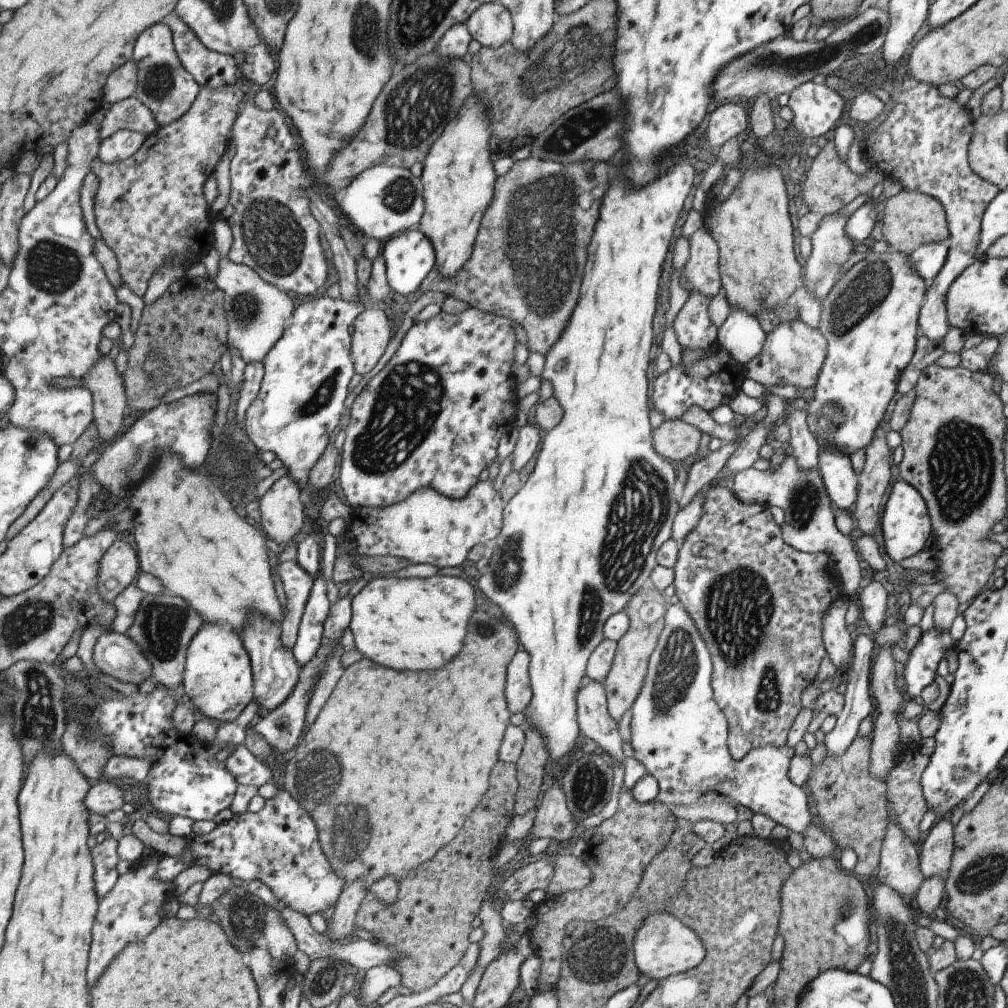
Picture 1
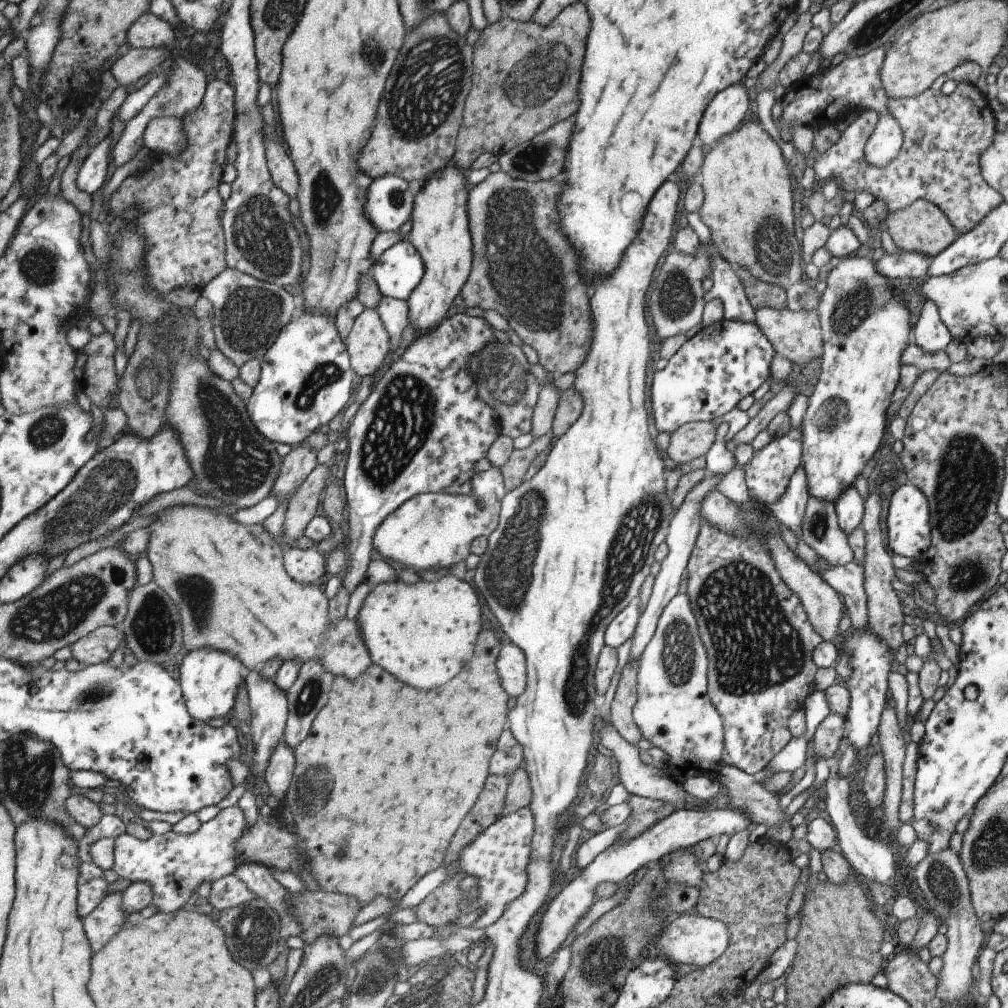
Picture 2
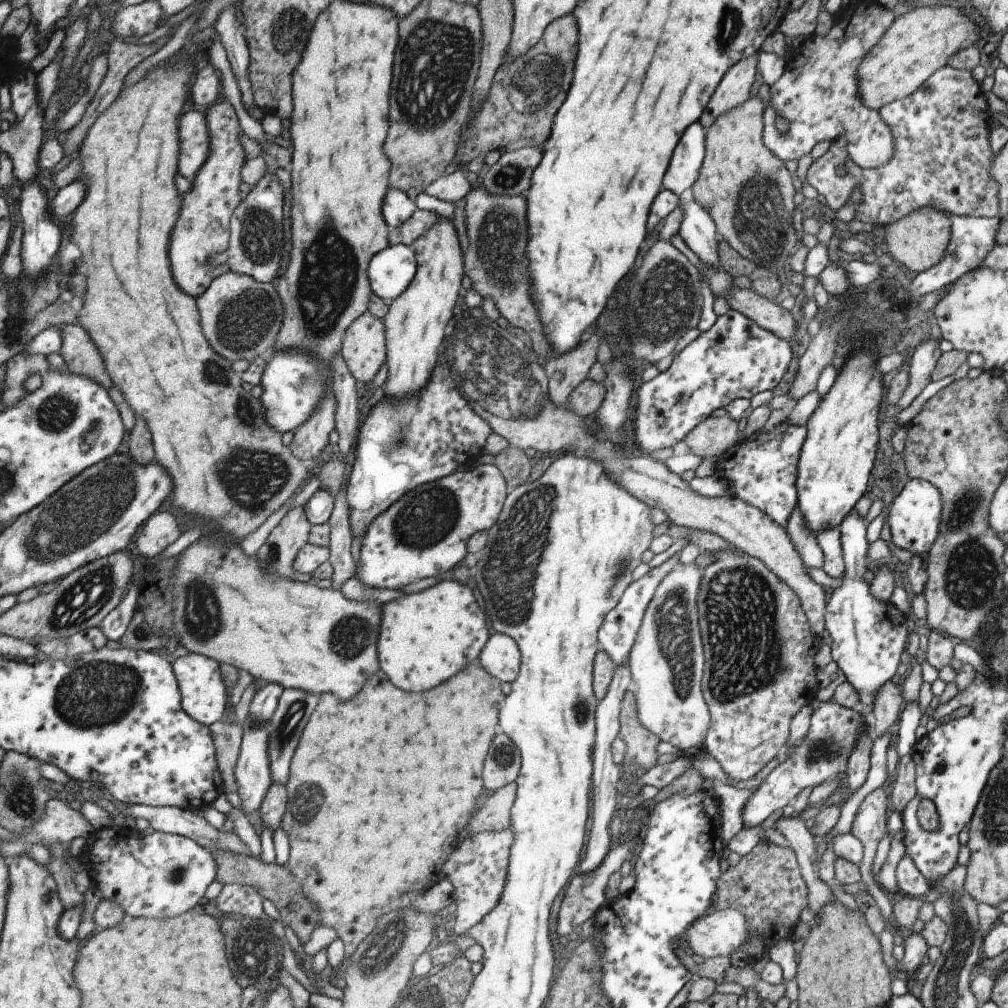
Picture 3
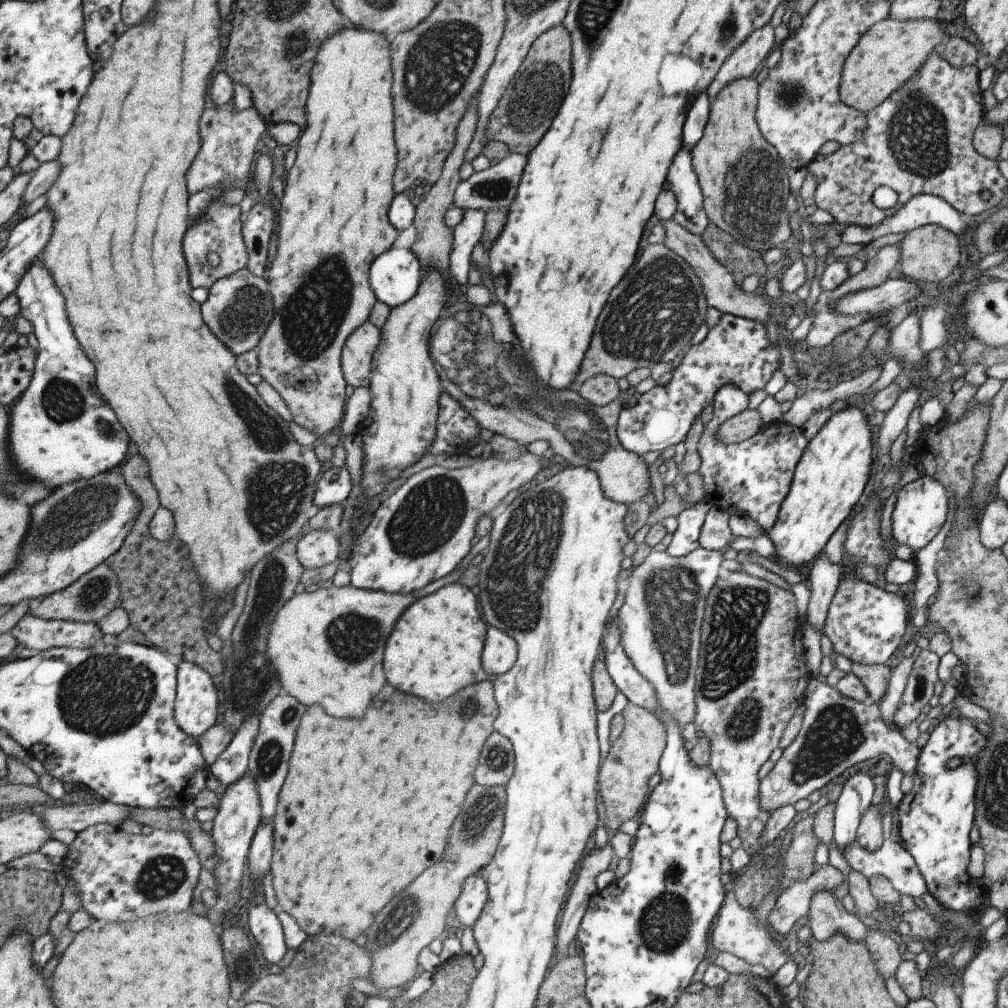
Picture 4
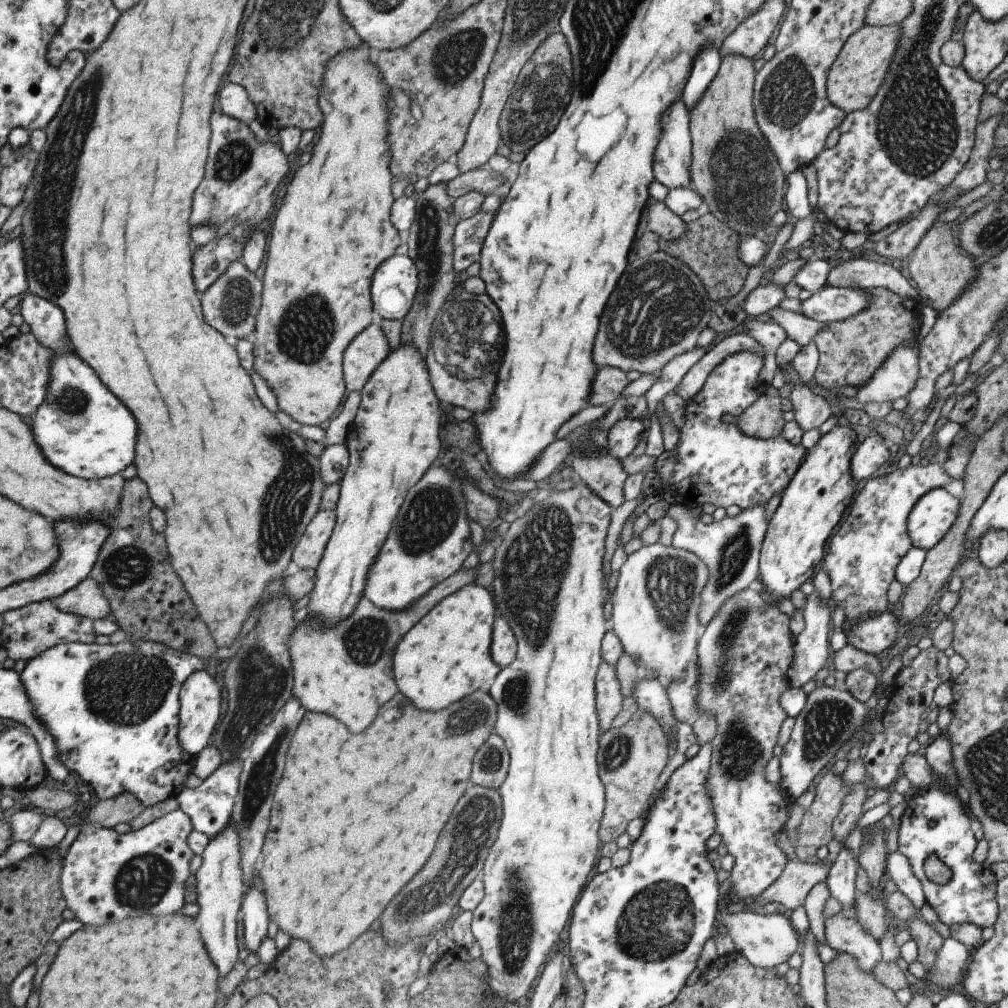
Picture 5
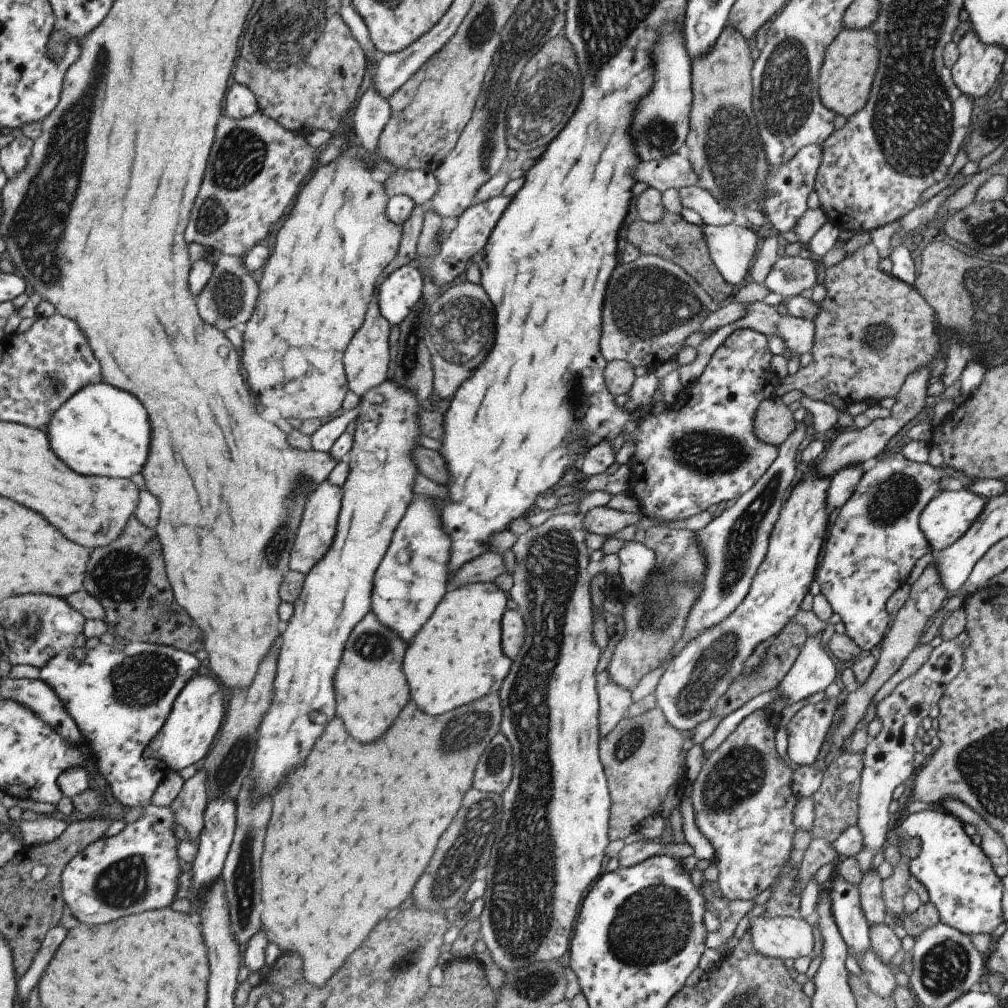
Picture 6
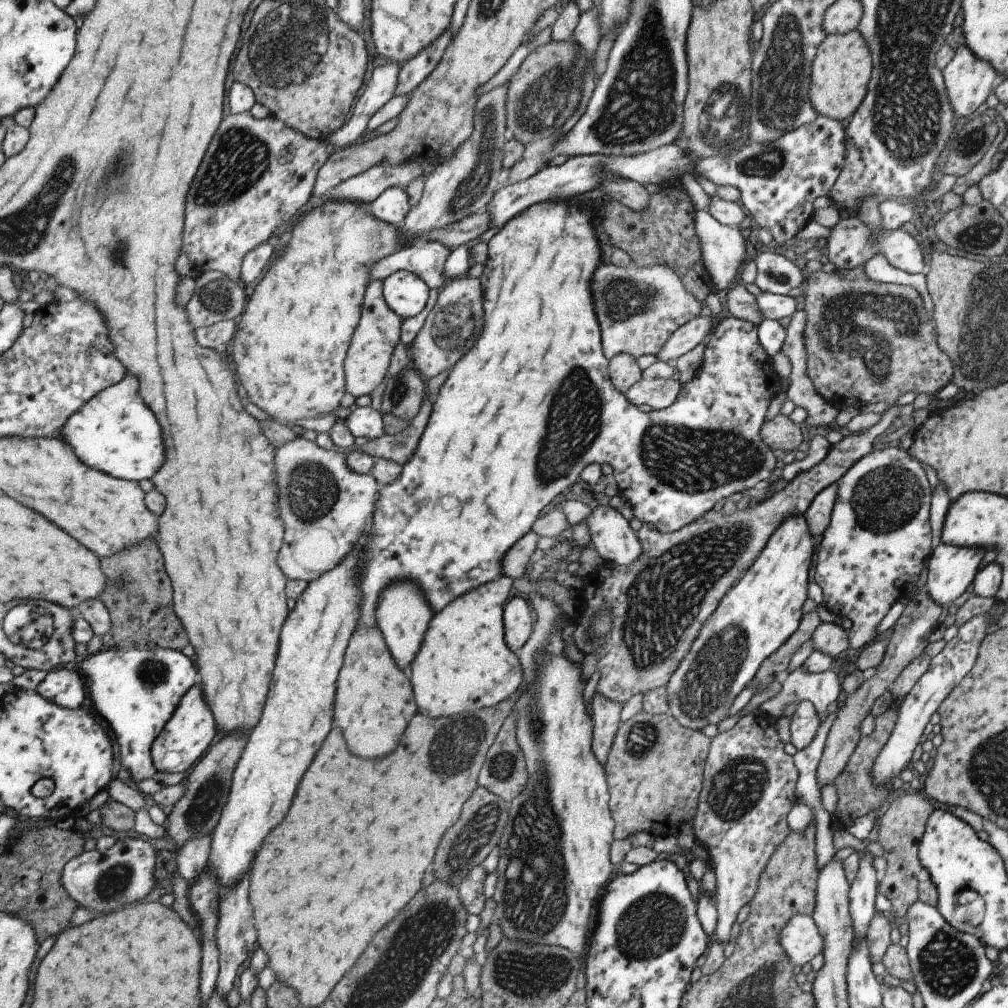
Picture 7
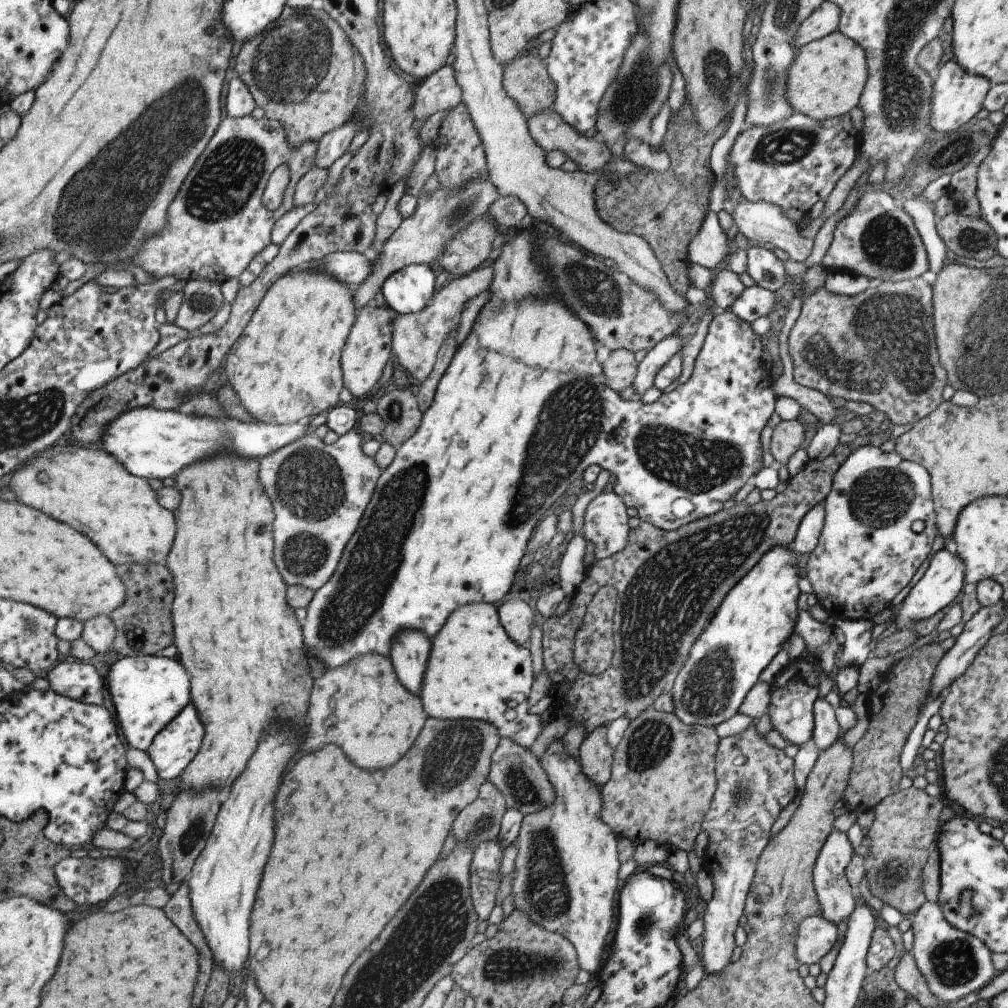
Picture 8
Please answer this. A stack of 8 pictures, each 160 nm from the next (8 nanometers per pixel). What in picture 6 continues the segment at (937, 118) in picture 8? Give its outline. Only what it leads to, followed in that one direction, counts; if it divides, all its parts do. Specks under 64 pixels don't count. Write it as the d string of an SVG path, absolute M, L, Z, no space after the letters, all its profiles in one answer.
M971 28L964 33L956 44L958 57L951 65L952 82L970 100L988 94L999 73L1006 53L999 45L986 45Z

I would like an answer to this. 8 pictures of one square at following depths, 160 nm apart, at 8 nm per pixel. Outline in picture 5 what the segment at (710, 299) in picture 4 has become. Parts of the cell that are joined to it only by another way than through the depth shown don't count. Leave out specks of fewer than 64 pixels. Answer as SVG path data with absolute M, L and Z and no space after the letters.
M652 201L647 206L647 229L661 238L662 242L675 241L684 235L687 225L673 214L662 202Z

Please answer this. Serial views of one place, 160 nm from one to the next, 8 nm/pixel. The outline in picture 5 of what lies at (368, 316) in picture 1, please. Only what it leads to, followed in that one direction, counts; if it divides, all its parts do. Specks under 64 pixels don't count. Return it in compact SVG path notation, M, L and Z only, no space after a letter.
M374 319L343 351L342 377L347 392L360 392L365 380L385 358L387 351L384 332Z

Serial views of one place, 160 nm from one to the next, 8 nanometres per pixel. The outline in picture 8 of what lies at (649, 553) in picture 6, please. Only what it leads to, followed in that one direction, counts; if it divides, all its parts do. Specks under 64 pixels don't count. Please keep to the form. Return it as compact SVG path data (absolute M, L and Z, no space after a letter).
M618 491L600 493L591 499L584 512L582 535L593 542L595 560L607 558L628 544L628 516Z

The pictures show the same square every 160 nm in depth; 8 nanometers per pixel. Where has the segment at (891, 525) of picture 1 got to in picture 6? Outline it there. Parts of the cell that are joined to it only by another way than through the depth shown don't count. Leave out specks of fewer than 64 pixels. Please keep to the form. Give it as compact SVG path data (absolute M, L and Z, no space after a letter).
M965 489L957 491L941 490L927 502L918 516L918 525L931 552L940 551L953 544L978 517L985 507L986 499Z

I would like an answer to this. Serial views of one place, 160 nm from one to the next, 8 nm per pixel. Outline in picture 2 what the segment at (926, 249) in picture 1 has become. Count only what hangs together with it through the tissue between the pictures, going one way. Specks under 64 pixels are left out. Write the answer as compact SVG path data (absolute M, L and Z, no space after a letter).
M899 251L884 255L876 260L877 274L888 279L893 278L926 278L927 269L932 258L915 251Z

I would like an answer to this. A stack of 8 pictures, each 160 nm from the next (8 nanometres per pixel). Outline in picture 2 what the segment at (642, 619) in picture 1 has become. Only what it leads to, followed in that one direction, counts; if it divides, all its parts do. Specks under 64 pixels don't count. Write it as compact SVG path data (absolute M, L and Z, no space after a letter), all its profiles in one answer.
M638 658L629 659L621 671L609 706L608 720L612 727L629 743L633 744L641 736L632 719L632 708L636 701L636 670Z

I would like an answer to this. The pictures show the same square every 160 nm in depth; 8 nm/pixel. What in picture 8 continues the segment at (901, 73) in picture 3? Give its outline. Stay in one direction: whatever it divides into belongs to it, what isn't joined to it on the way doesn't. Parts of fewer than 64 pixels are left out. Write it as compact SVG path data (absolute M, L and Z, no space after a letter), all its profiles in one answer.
M837 30L823 38L805 43L787 71L786 99L794 112L813 121L847 115L857 106L866 81L863 49Z

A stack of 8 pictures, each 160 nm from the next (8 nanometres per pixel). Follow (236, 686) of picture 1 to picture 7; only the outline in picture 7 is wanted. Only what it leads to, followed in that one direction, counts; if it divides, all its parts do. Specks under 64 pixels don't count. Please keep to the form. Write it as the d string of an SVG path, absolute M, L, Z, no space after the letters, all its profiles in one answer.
M197 684L191 688L191 692L183 698L183 704L179 704L179 712L175 711L171 716L169 724L164 728L151 747L155 766L163 773L185 773L195 762L199 762L205 752L212 747L219 735L217 734L217 722L209 708L209 704L203 698L203 690Z

